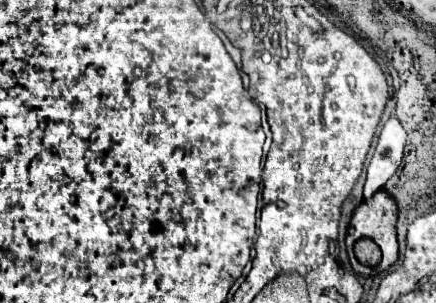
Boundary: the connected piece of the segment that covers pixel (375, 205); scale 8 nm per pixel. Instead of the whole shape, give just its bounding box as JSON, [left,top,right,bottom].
[351,191,397,273]

